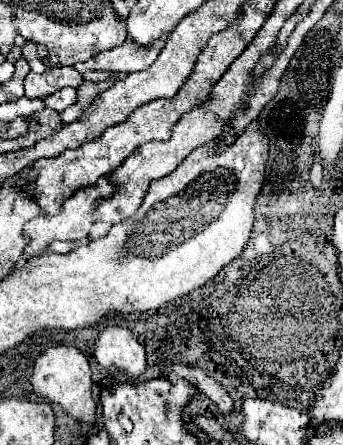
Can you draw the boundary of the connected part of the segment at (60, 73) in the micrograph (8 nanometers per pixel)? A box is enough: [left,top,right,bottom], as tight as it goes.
[24,66,82,98]

